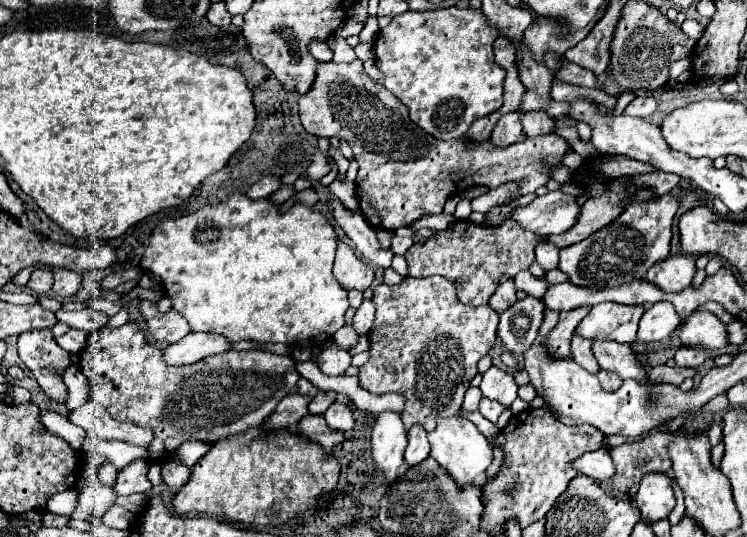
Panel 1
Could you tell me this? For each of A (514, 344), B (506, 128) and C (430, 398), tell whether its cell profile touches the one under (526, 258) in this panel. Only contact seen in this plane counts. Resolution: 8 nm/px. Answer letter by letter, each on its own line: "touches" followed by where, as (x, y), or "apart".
A: apart
B: apart
C: touches (455, 287)

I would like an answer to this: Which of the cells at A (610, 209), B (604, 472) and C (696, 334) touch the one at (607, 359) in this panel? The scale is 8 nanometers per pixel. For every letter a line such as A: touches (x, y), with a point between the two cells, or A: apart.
A: apart
B: apart
C: apart

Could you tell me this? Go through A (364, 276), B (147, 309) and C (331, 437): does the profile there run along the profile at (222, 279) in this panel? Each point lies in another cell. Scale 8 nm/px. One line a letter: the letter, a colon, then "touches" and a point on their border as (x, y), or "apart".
A: touches (332, 269)
B: touches (184, 318)
C: apart

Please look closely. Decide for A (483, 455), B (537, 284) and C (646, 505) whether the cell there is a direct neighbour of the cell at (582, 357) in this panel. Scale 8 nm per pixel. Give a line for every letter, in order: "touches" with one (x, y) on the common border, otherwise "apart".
A: apart
B: apart
C: apart

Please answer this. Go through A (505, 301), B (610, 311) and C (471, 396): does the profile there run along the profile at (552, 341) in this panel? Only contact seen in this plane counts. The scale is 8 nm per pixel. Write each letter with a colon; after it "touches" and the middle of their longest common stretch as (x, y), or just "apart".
A: apart
B: touches (582, 319)
C: apart

